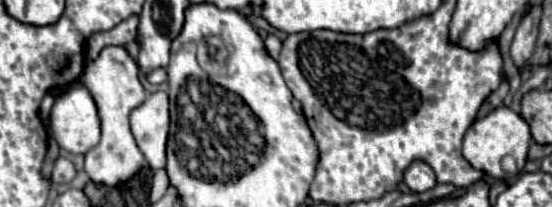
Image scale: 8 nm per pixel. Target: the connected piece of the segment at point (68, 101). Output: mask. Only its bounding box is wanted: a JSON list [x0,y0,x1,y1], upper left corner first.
[49,82,99,154]

